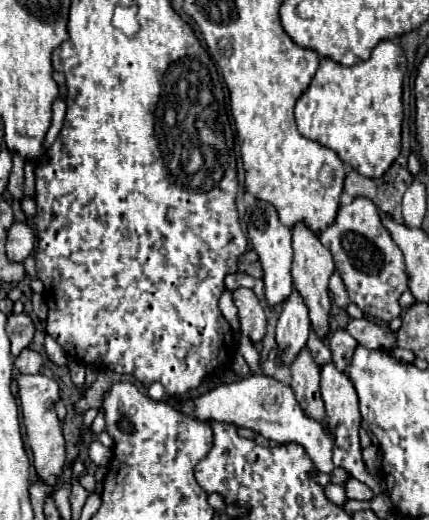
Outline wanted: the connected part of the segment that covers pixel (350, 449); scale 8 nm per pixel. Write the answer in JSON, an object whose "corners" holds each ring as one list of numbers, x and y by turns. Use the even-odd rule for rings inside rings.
{"corners":[[333,363,321,367,321,395,325,401,325,409,327,409,327,421,329,421,329,429,333,431,335,437,335,447,333,447,333,463,335,467,343,467,345,471,349,471,355,479,367,483,375,495,385,491,385,483,381,483,379,476,371,475,361,459,361,445,359,445,359,425,361,425,361,415,359,415,359,401,357,401,357,393,349,381,349,377,341,371,335,369]]}

